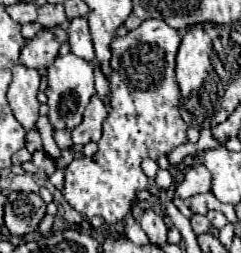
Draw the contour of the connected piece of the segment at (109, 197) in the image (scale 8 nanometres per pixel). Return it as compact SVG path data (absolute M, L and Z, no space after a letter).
M146 20L136 30L126 34L124 38L116 38L112 42L112 74L110 82L110 112L104 120L104 132L98 142L98 152L92 158L78 158L66 168L66 182L64 182L64 198L66 202L78 210L82 216L102 216L106 224L120 222L134 204L134 194L148 186L148 178L144 176L140 162L142 158L156 160L160 154L168 154L174 146L186 142L186 128L188 124L180 118L178 102L180 90L174 82L174 58L180 44L180 36L174 28L170 28L164 20Z

